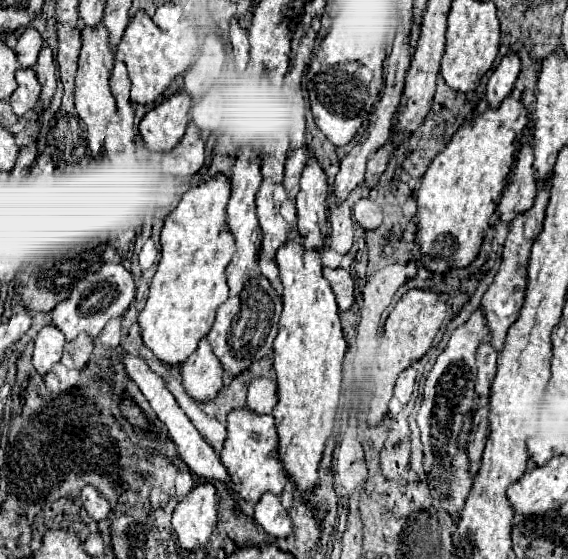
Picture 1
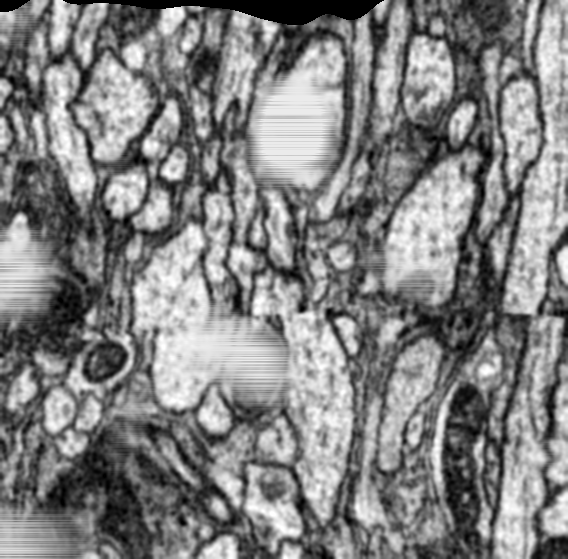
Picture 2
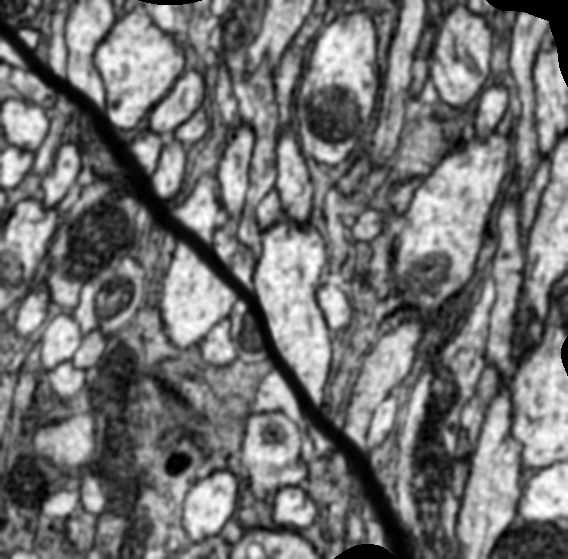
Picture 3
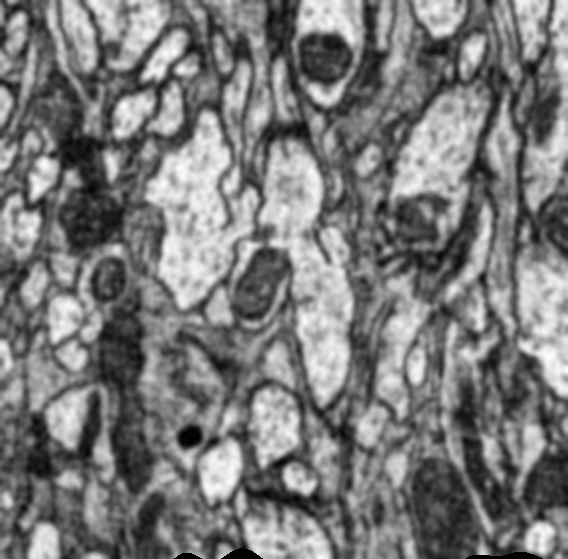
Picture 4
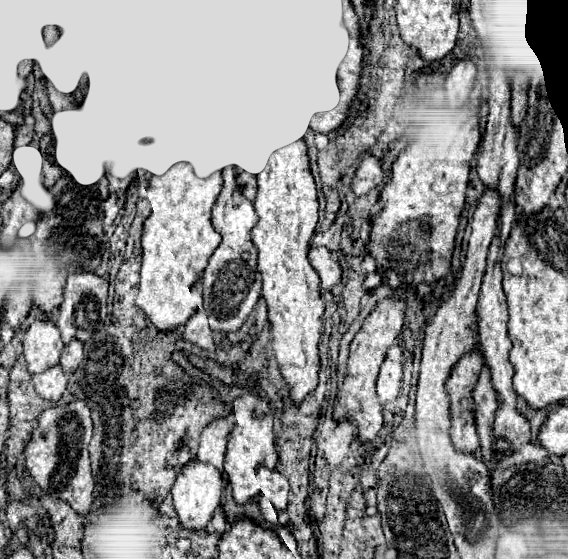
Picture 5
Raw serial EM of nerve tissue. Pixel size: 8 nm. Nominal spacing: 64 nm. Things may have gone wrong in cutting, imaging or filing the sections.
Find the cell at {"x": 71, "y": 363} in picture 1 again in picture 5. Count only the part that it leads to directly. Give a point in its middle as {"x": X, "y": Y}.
{"x": 73, "y": 355}

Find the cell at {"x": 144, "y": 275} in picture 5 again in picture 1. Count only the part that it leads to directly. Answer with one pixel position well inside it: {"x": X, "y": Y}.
{"x": 191, "y": 282}

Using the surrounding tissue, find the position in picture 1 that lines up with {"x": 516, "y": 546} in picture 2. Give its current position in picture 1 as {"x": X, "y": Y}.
{"x": 497, "y": 514}

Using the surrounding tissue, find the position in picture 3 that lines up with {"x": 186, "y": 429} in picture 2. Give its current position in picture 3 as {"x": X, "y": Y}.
{"x": 186, "y": 372}

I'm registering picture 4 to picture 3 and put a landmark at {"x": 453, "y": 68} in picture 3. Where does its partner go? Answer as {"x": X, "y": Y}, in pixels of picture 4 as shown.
{"x": 434, "y": 4}

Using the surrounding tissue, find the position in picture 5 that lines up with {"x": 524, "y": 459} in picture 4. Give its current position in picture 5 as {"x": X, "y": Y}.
{"x": 494, "y": 469}

